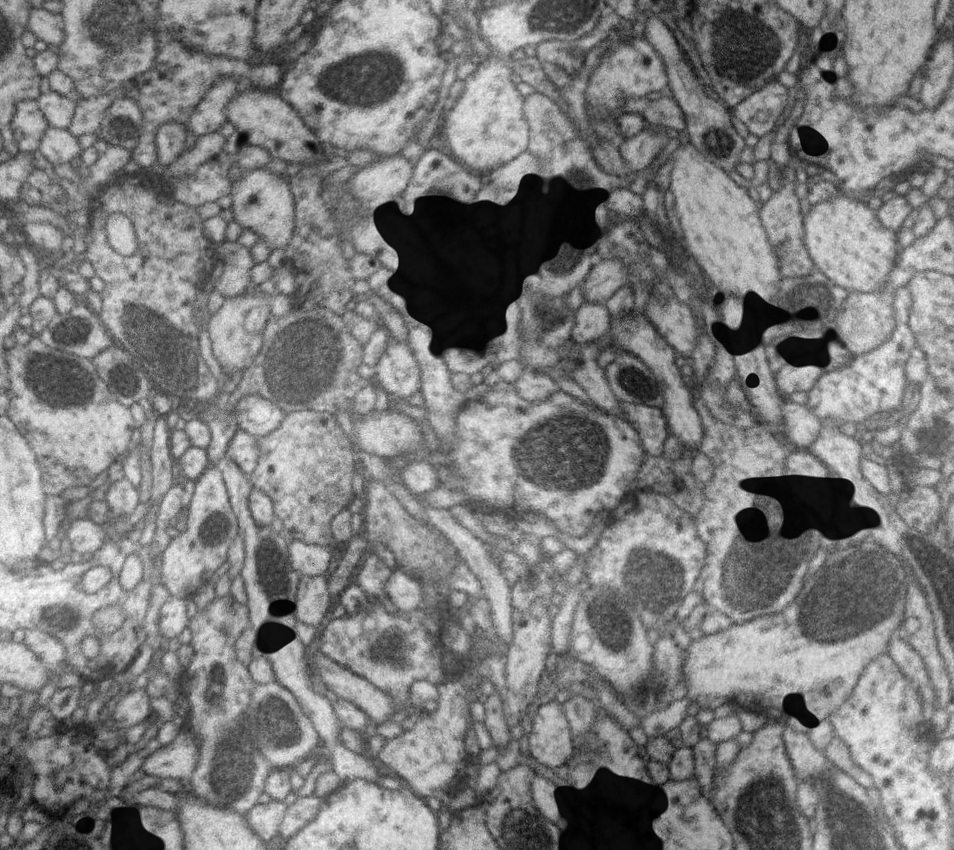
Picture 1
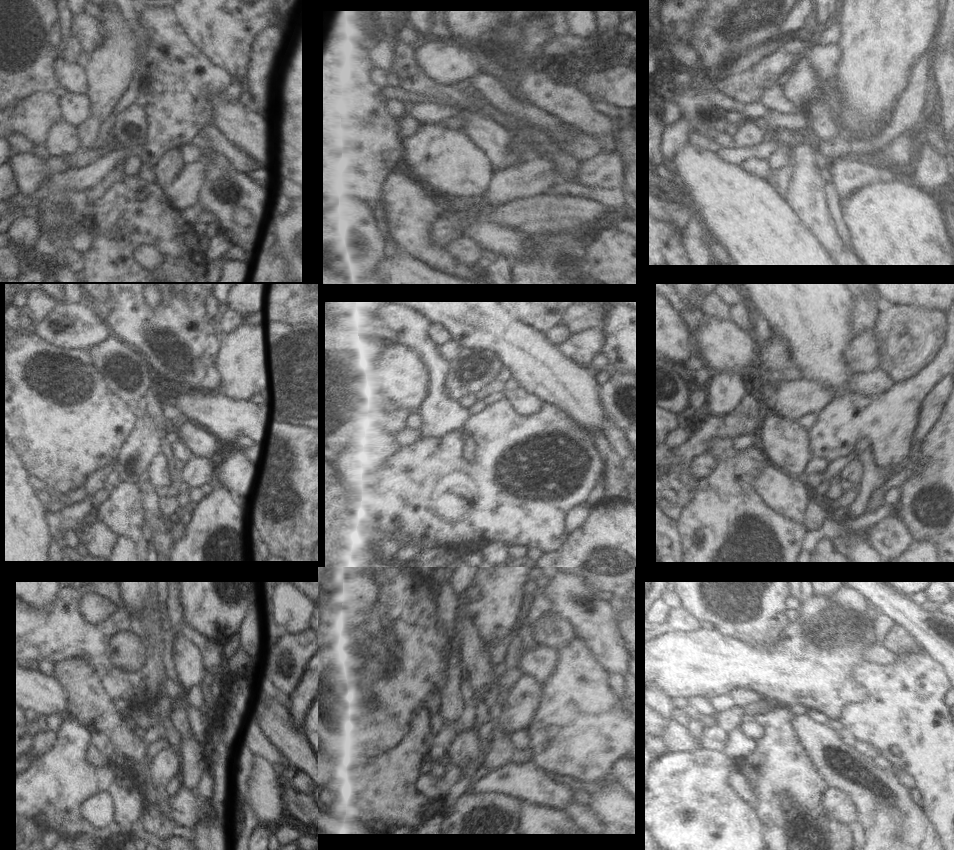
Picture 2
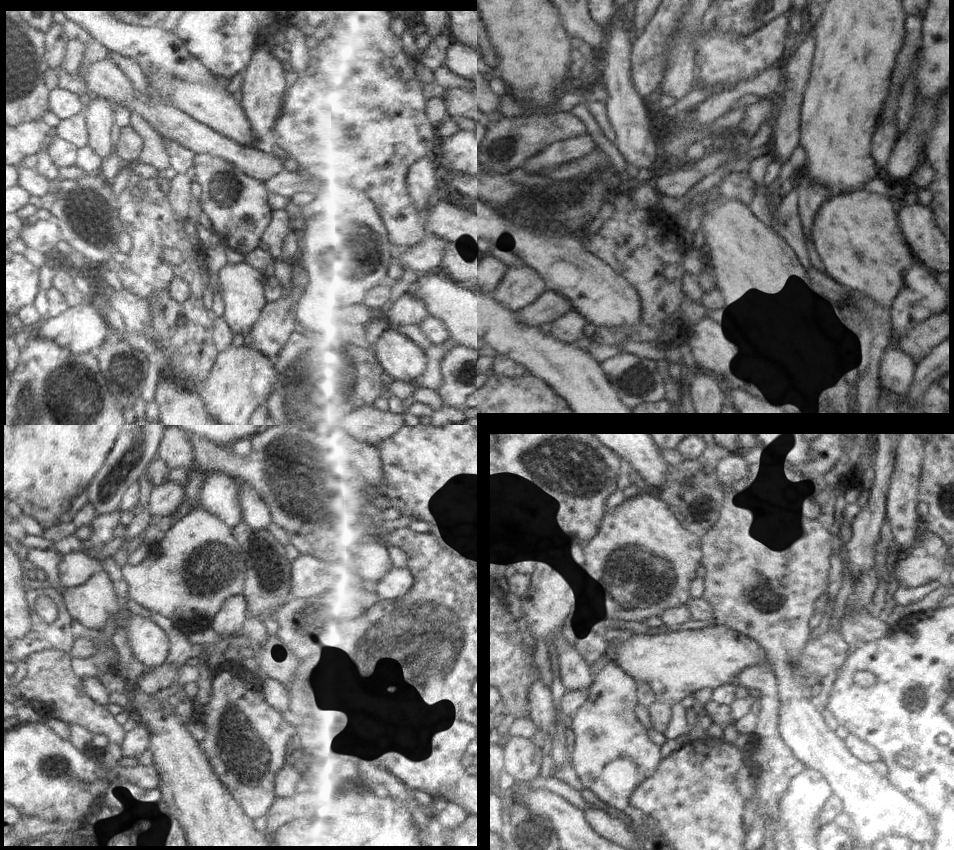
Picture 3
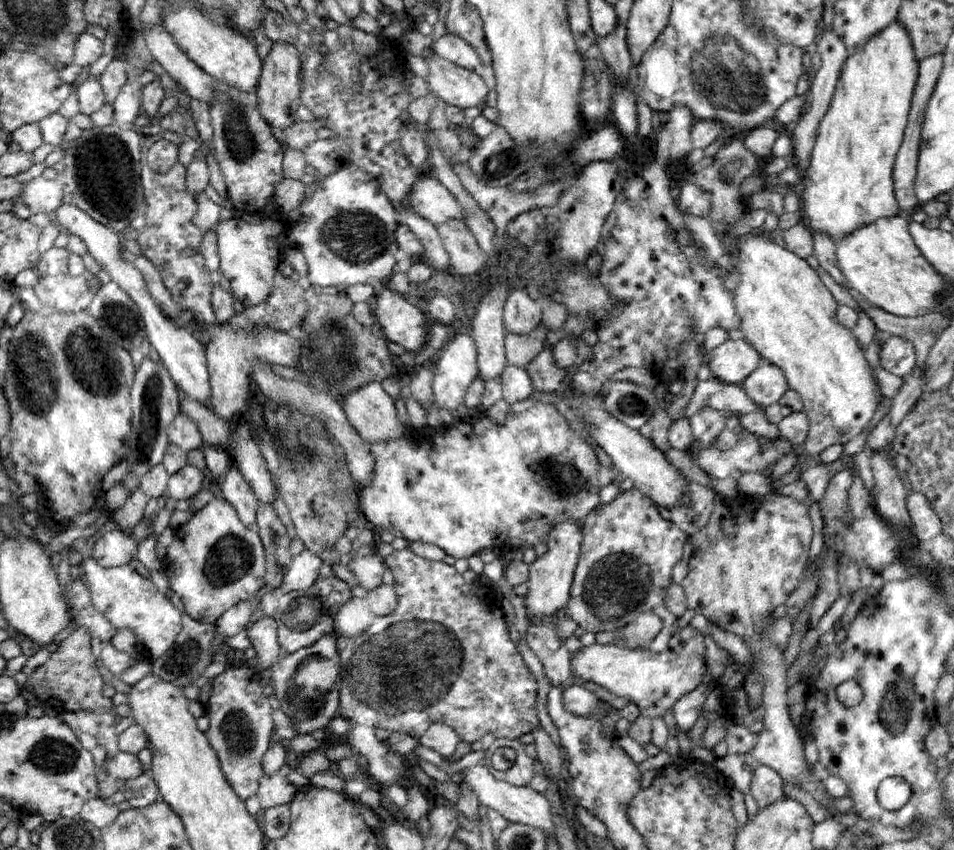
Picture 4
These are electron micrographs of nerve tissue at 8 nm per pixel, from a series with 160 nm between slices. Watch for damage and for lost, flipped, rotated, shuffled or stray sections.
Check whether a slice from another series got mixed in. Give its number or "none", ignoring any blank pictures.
none

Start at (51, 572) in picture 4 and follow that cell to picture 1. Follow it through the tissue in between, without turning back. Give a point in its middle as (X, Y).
(8, 522)

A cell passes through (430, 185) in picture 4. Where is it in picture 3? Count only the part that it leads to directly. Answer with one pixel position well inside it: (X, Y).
(600, 293)

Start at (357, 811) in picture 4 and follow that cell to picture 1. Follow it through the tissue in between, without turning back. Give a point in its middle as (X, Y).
(395, 835)

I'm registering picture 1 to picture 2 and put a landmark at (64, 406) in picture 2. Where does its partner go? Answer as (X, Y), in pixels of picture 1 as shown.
(73, 410)

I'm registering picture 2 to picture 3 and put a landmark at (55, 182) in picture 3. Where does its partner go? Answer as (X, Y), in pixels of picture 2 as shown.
(44, 167)

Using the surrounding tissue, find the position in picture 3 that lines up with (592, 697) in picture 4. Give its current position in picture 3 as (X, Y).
(606, 685)

